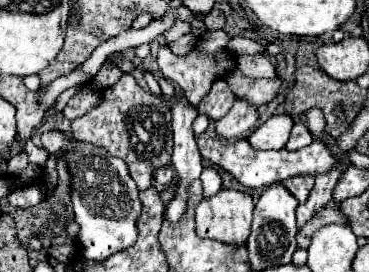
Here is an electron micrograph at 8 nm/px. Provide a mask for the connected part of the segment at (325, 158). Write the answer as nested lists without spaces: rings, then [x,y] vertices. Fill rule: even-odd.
[[[202,134],[200,138],[196,138],[198,148],[202,152],[204,158],[208,158],[212,164],[228,170],[238,182],[242,182],[246,188],[262,188],[262,186],[270,186],[272,182],[282,182],[290,176],[316,176],[316,174],[326,174],[328,170],[334,170],[336,166],[340,166],[340,160],[334,158],[326,146],[318,140],[314,140],[310,146],[290,152],[286,148],[282,150],[256,150],[252,146],[248,146],[248,140],[236,140],[236,142],[222,142],[220,138],[208,138],[206,134]]]

